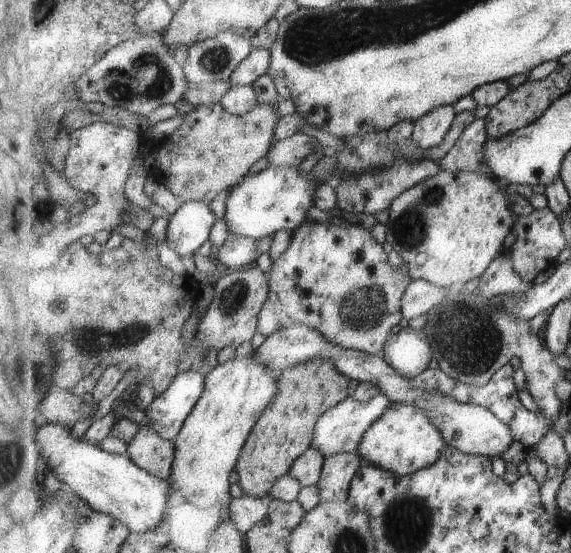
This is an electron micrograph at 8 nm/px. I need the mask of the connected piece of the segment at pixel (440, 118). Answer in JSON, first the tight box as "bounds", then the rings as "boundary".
{"bounds":[412,104,455,150],"boundary":[[[447,104],[430,111],[421,120],[414,123],[412,143],[421,150],[439,146],[445,140],[447,132],[451,130],[451,124],[455,122],[455,115],[454,106]]]}

